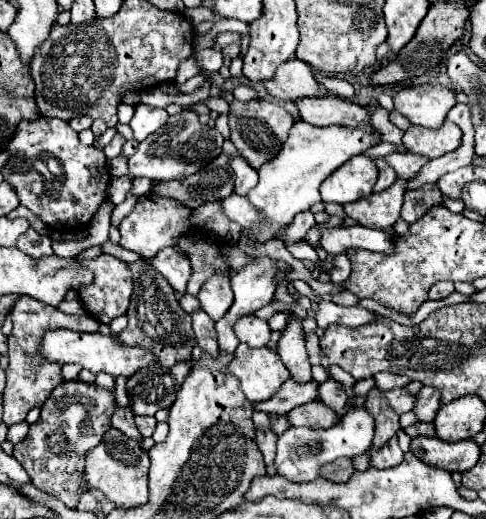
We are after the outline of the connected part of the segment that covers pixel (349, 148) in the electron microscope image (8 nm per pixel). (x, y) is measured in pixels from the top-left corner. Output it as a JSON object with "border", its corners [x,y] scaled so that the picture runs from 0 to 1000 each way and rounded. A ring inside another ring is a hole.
{"border":[[[611,231],[603,239],[578,293],[529,328],[533,355],[512,370],[512,385],[521,389],[521,397],[533,401],[533,408],[549,424],[533,443],[512,443],[508,459],[545,466],[549,459],[570,455],[578,439],[599,432],[599,424],[611,408],[636,405],[648,389],[660,389],[656,358],[681,331],[689,331],[718,304],[747,297],[751,289],[767,285],[780,274],[784,274],[780,250],[767,250],[767,262],[759,262],[759,254],[747,254],[747,250],[644,247],[640,239]]]}

